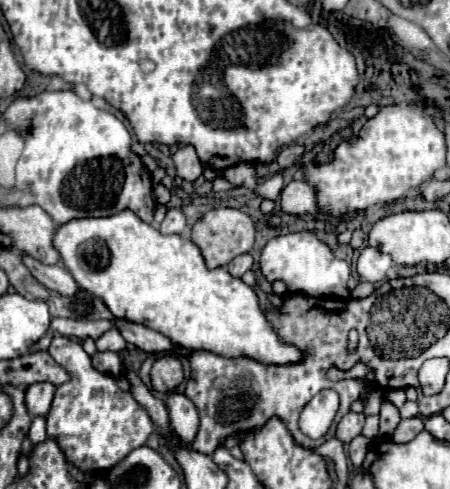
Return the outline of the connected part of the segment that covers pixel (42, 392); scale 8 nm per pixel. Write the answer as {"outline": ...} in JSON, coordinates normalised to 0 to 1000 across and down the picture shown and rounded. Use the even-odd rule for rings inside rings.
{"outline":[[[71,785],[58,793],[58,814],[53,826],[71,851],[102,851],[120,814],[120,785]]]}

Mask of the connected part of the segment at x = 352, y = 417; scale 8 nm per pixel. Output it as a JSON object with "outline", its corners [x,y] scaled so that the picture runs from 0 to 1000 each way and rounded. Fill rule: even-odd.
{"outline":[[[773,843],[756,863],[751,863],[751,879],[747,879],[747,896],[760,904],[778,904],[791,892],[800,892],[809,871],[809,847],[791,847],[791,843]]]}

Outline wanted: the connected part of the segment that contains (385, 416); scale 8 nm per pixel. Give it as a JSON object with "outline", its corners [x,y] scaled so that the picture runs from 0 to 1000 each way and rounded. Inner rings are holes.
{"outline":[[[849,822],[849,838],[844,838],[844,892],[871,892],[880,871],[889,863],[889,847],[884,834],[867,822]]]}

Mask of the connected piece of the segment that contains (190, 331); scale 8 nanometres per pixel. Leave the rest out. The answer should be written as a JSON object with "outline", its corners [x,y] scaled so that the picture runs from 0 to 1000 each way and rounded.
{"outline":[[[293,429],[231,446],[156,450],[124,466],[116,499],[133,515],[142,544],[164,564],[173,585],[209,605],[222,605],[258,650],[320,663],[324,671],[378,691],[391,708],[413,716],[462,716],[507,732],[547,724],[587,744],[644,744],[671,736],[671,720],[649,703],[627,703],[600,671],[556,585],[547,585],[533,569],[511,564],[498,548],[462,552],[440,503],[427,491],[396,479],[364,483],[342,462],[316,454]]]}

